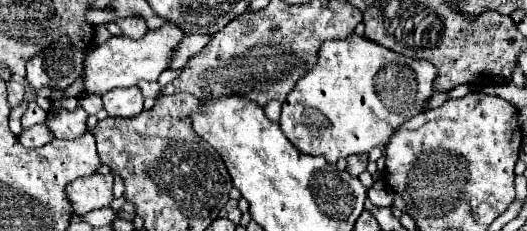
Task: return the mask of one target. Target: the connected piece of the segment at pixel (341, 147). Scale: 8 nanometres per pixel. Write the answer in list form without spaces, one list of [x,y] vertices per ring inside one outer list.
[[[351,35],[341,41],[325,41],[319,51],[319,63],[313,67],[313,71],[301,77],[287,95],[279,125],[299,151],[307,155],[323,155],[329,163],[337,163],[339,159],[347,159],[351,155],[369,153],[373,147],[385,147],[395,135],[397,127],[425,111],[429,97],[435,93],[435,79],[437,67],[433,67],[433,63],[399,55],[365,37]]]

